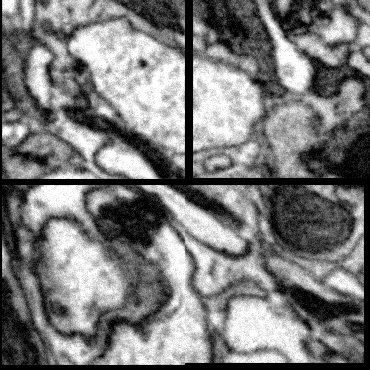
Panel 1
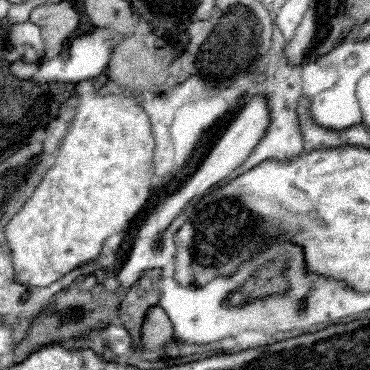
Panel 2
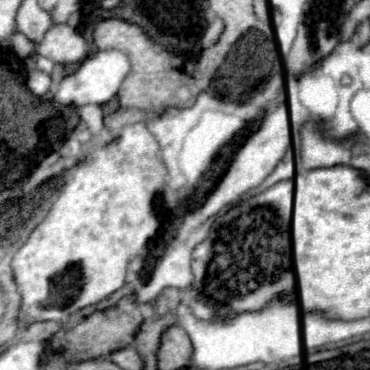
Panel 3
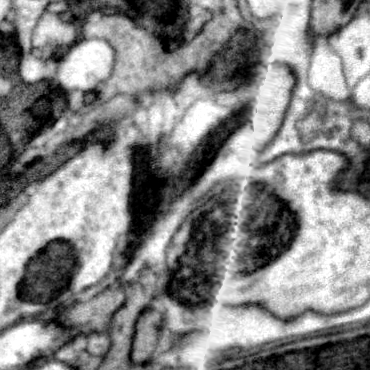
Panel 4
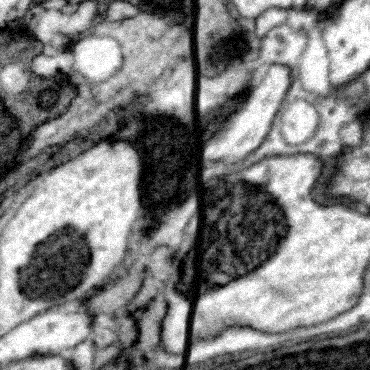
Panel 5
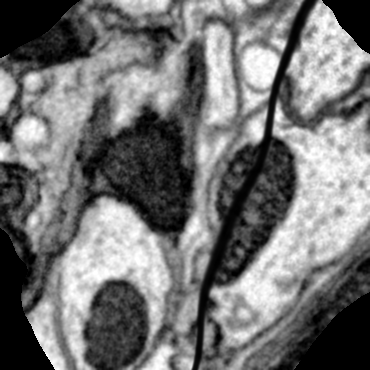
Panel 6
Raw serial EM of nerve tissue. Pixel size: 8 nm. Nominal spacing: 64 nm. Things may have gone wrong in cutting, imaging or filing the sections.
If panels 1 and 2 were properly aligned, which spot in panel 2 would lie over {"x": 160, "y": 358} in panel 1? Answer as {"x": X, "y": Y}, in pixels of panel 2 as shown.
{"x": 357, "y": 210}

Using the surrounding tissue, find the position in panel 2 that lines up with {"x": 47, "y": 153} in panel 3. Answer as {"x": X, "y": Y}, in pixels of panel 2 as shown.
{"x": 34, "y": 122}

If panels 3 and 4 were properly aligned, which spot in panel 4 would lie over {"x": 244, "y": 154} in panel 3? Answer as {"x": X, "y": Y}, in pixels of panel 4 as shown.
{"x": 232, "y": 148}

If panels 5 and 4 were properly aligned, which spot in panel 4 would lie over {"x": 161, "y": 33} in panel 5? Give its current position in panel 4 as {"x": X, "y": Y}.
{"x": 148, "y": 38}

